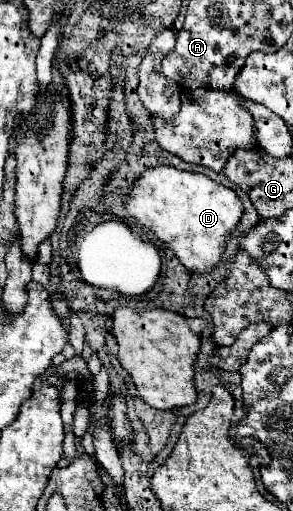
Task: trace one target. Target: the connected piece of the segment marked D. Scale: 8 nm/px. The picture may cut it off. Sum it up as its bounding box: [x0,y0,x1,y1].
[125,166,245,274]

